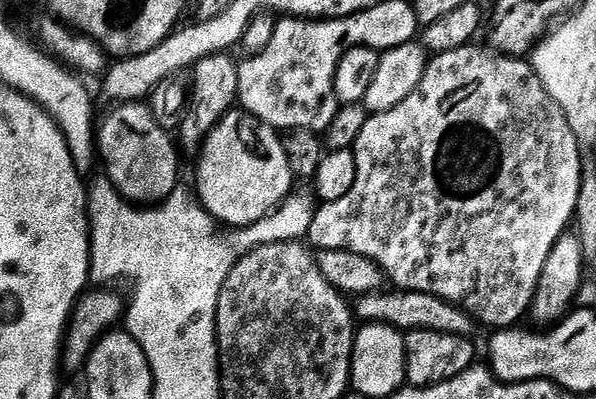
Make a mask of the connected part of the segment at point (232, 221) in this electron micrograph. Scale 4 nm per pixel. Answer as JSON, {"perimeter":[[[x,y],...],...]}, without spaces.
{"perimeter":[[[227,113],[203,142],[199,155],[199,174],[195,177],[196,183],[199,184],[198,200],[216,222],[224,221],[227,224],[224,226],[242,227],[257,223],[262,217],[267,217],[273,210],[278,209],[293,192],[289,159],[285,159],[280,134],[258,121],[252,113]]]}

